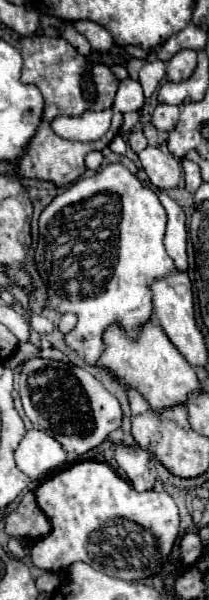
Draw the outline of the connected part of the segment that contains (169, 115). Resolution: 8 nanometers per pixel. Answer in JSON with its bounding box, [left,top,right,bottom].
[151,104,179,132]

